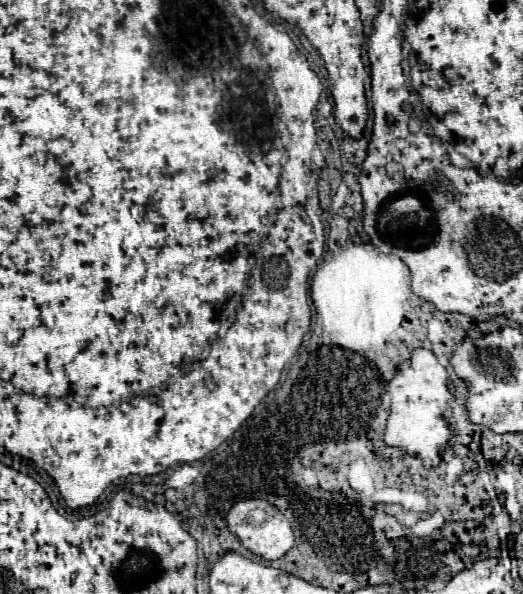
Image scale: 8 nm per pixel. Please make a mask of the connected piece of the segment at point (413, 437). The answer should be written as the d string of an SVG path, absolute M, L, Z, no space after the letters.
M416 349L406 367L402 367L388 385L388 393L392 397L392 409L384 433L386 445L394 445L404 449L406 453L418 455L428 467L440 463L440 453L446 447L448 439L454 435L448 429L446 419L442 417L450 391L448 391L448 373L438 363L432 351Z

